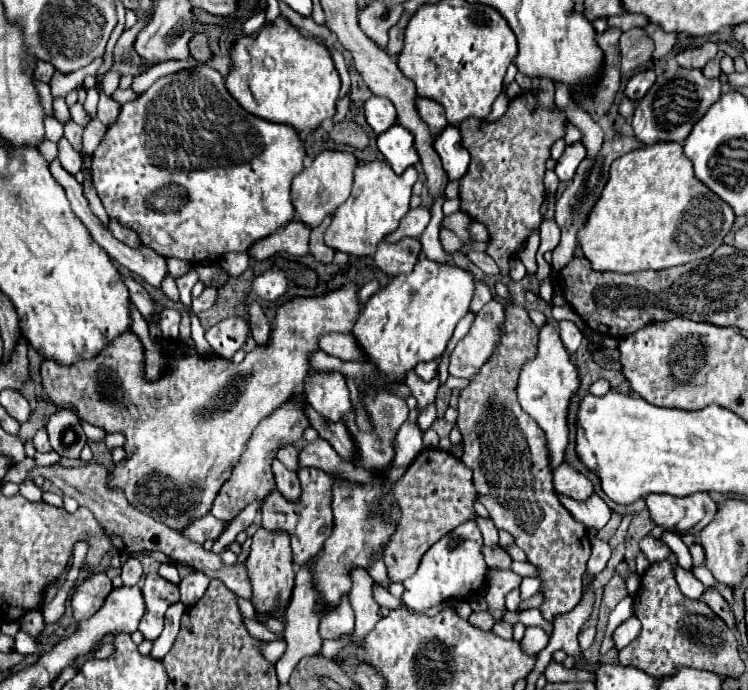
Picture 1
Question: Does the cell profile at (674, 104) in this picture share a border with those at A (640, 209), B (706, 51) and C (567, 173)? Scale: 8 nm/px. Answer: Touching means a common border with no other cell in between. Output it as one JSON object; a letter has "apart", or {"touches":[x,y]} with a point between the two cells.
{"A":{"touches":[663,142]},"B":{"touches":[688,68]},"C":"apart"}

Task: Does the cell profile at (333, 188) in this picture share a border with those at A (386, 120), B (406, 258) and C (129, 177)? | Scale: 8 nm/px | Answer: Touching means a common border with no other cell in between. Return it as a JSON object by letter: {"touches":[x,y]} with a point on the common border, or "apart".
{"A":"apart","B":"apart","C":{"touches":[290,189]}}

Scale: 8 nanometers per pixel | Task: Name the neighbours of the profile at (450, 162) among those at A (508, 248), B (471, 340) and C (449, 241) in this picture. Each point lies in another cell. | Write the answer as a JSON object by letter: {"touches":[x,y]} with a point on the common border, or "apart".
{"A":{"touches":[468,165]},"B":"apart","C":"apart"}

